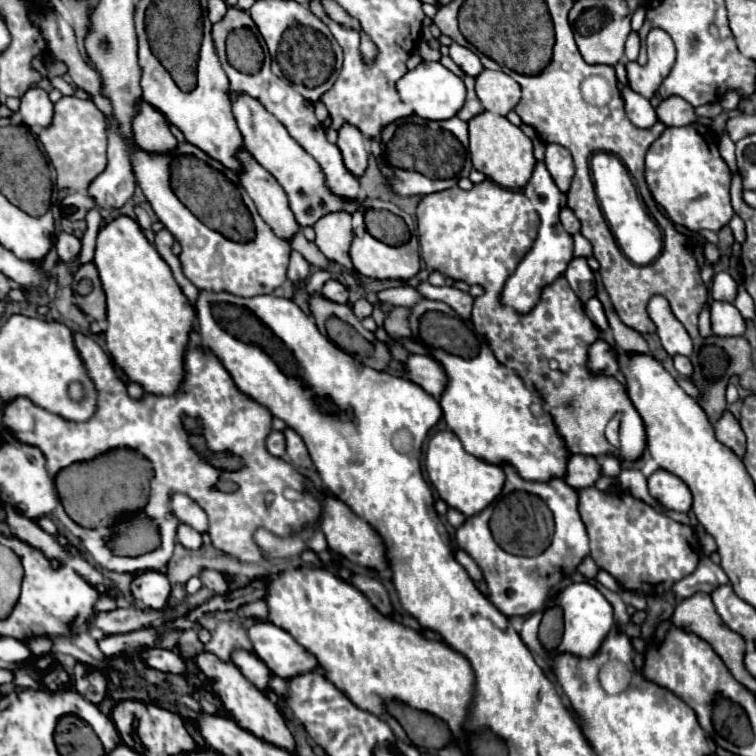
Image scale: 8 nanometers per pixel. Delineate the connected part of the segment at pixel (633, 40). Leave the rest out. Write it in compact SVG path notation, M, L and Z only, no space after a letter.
M631 31L627 45L625 45L625 59L635 61L637 55L639 55L639 35L637 35L637 31Z

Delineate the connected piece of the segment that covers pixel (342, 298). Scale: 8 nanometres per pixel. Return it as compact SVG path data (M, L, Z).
M329 279L323 289L321 289L321 295L329 301L335 301L335 303L347 303L347 297L349 297L349 289L345 285L341 285L339 281L333 281Z

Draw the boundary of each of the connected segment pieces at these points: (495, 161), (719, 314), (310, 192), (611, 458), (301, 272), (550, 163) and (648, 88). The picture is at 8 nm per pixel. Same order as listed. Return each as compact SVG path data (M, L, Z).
M481 113L469 121L469 151L473 167L481 173L485 173L491 181L507 187L507 189L523 189L535 169L535 155L533 155L533 143L531 139L515 127L507 117L495 115L495 113Z
M715 301L711 305L711 327L717 337L739 337L745 333L745 319L731 303Z
M231 93L231 111L235 115L237 127L245 139L247 151L255 157L259 165L263 165L283 187L283 191L289 195L291 209L295 213L295 219L301 227L315 225L315 221L327 213L333 211L355 211L359 205L357 201L339 201L323 183L323 173L317 165L317 161L297 143L291 141L287 129L251 95L247 93Z
M601 455L599 457L599 463L601 463L601 469L603 469L603 475L609 475L609 477L617 477L619 471L621 471L621 461L617 455Z
M291 253L291 263L289 263L289 269L287 269L287 277L289 281L293 283L293 287L297 287L299 283L307 281L309 277L309 263L303 259L301 253Z
M547 145L547 153L545 153L545 165L553 177L553 181L557 183L557 187L565 193L571 185L573 173L575 173L575 165L573 165L573 157L569 153L569 149L565 149L563 145Z
M659 28L648 33L646 46L647 64L627 63L627 75L629 87L645 99L651 99L675 63L676 48L671 37Z

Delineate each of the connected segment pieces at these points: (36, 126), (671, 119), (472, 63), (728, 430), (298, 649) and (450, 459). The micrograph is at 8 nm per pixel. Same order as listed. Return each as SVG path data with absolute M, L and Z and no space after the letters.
M31 87L23 97L21 97L21 109L19 109L23 123L31 127L33 131L39 131L47 125L51 125L53 119L53 103L47 95L47 91L39 87Z
M669 97L657 107L657 117L663 121L667 127L683 127L691 125L697 121L693 105L689 105L681 97Z
M453 43L453 45L449 47L449 55L451 55L451 59L453 59L467 75L471 75L471 77L477 77L477 75L483 71L483 65L481 65L479 55L473 53L473 51L467 49L467 47L461 47L459 43Z
M725 411L723 417L715 423L715 439L731 449L737 457L745 455L745 433L739 429L739 421L729 411Z
M255 623L249 627L255 655L269 667L273 675L291 679L309 673L317 667L317 659L303 645L299 645L285 629L273 623Z
M445 429L435 433L427 443L427 455L425 455L425 469L429 475L429 481L437 489L439 497L453 509L461 511L465 517L477 515L483 511L503 489L505 473L497 465L489 465L471 453L467 453L461 445L461 441L455 437L453 431Z

